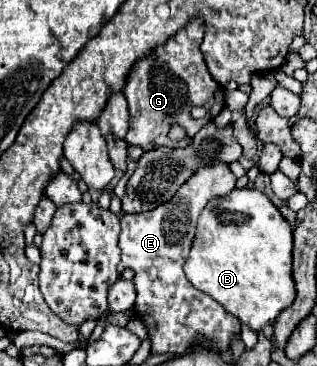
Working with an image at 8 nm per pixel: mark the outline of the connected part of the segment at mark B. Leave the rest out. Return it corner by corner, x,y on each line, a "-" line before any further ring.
234,188
222,198
212,198
200,212
194,242
184,262
184,274
192,282
192,286
212,296
242,324
258,332
266,324
272,324
276,316
286,306
290,306
290,302
294,302
292,228
266,194
256,188

